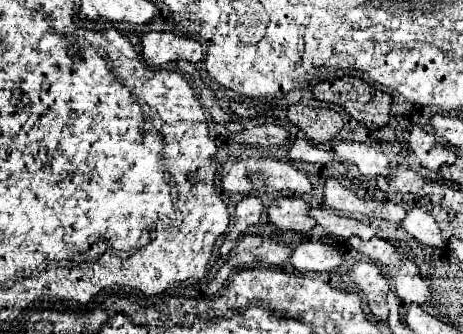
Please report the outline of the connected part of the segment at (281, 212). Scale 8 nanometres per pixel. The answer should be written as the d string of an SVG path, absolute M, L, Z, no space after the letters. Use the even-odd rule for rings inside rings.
M279 198L267 208L269 218L277 228L291 230L297 234L305 234L317 224L309 216L309 210L309 204L301 198Z

